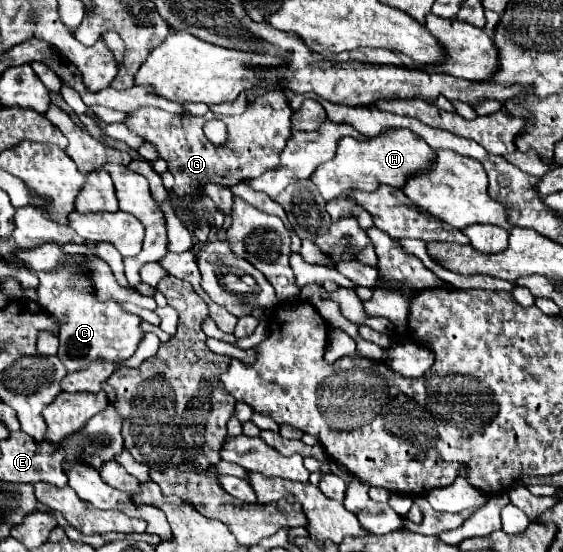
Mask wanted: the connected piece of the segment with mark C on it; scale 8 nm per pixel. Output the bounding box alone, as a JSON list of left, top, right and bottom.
[36,263,144,373]

